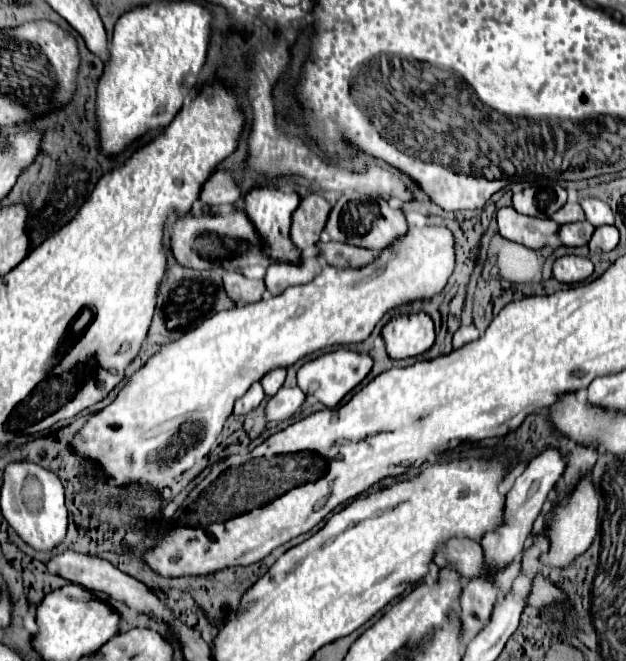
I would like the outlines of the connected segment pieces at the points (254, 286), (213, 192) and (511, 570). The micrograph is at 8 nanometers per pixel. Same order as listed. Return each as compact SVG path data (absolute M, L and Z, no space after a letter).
M226 273L222 277L224 281L224 289L226 295L236 303L256 303L262 299L264 293L264 281L256 281L256 279L246 279L242 273Z
M224 171L224 173L214 173L214 177L210 177L204 183L200 193L202 195L198 199L210 207L224 205L224 203L232 205L240 197L240 187L234 175L230 171Z
M516 559L516 561L514 561L512 565L508 565L506 569L498 571L496 581L498 581L498 587L500 587L500 597L504 597L504 593L508 593L508 589L510 589L510 585L512 585L512 581L516 579L518 571L520 571L520 559Z

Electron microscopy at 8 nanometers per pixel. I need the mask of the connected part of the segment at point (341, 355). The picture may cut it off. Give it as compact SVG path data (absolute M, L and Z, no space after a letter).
M338 349L320 355L314 361L308 361L298 369L298 387L306 395L314 395L322 405L326 407L336 407L340 399L350 393L372 369L372 357L368 353L358 353L350 349Z

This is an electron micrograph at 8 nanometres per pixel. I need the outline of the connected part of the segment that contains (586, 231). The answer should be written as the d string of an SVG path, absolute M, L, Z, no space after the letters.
M576 221L576 223L562 225L558 231L558 237L566 247L582 247L590 241L592 233L594 233L594 227L588 225L588 221Z

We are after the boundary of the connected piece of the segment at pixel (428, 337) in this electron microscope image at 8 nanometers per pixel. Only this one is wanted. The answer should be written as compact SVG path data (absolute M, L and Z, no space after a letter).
M426 313L394 317L384 325L382 339L390 359L418 357L434 343L434 323Z

